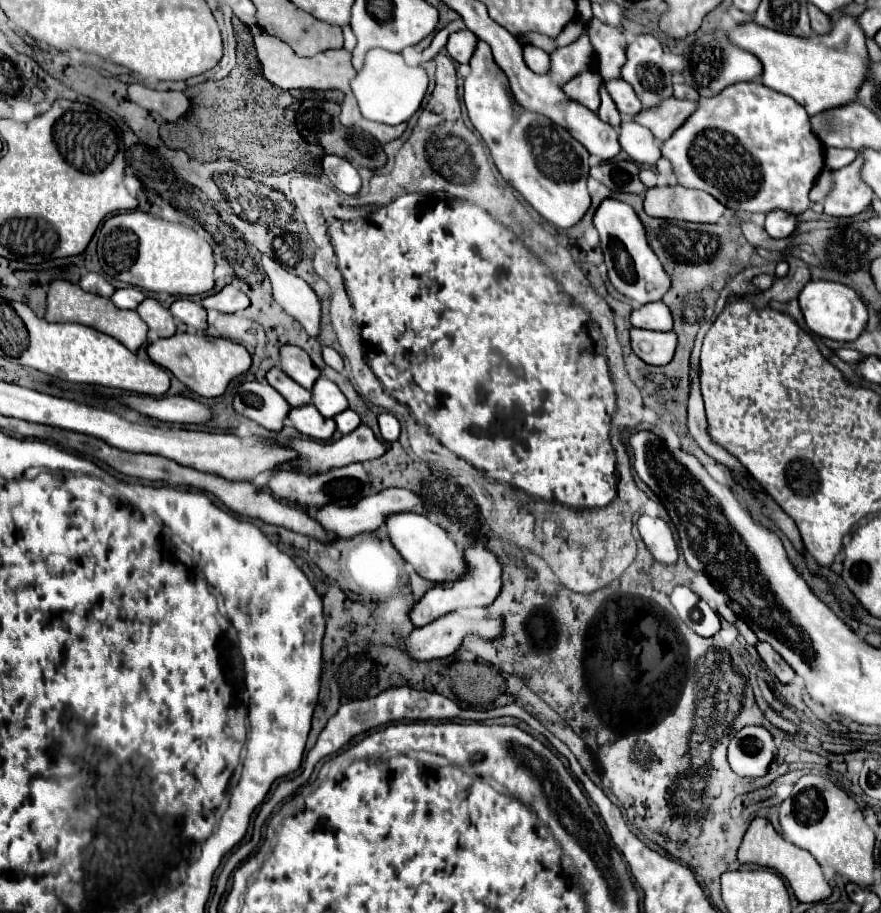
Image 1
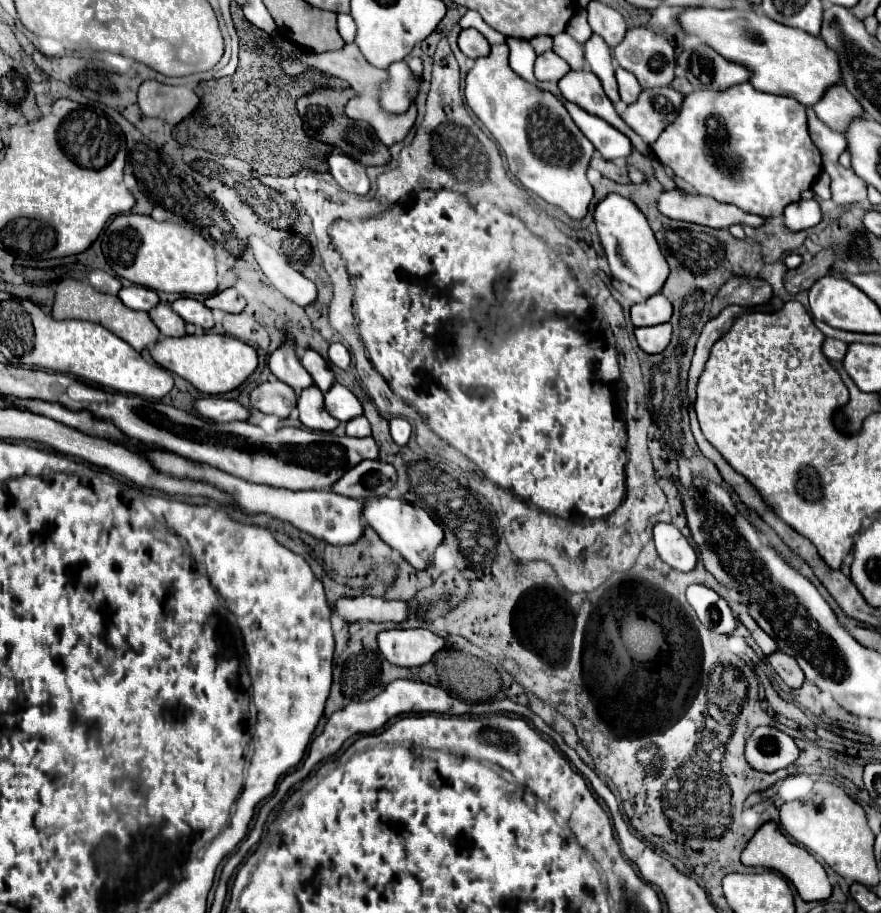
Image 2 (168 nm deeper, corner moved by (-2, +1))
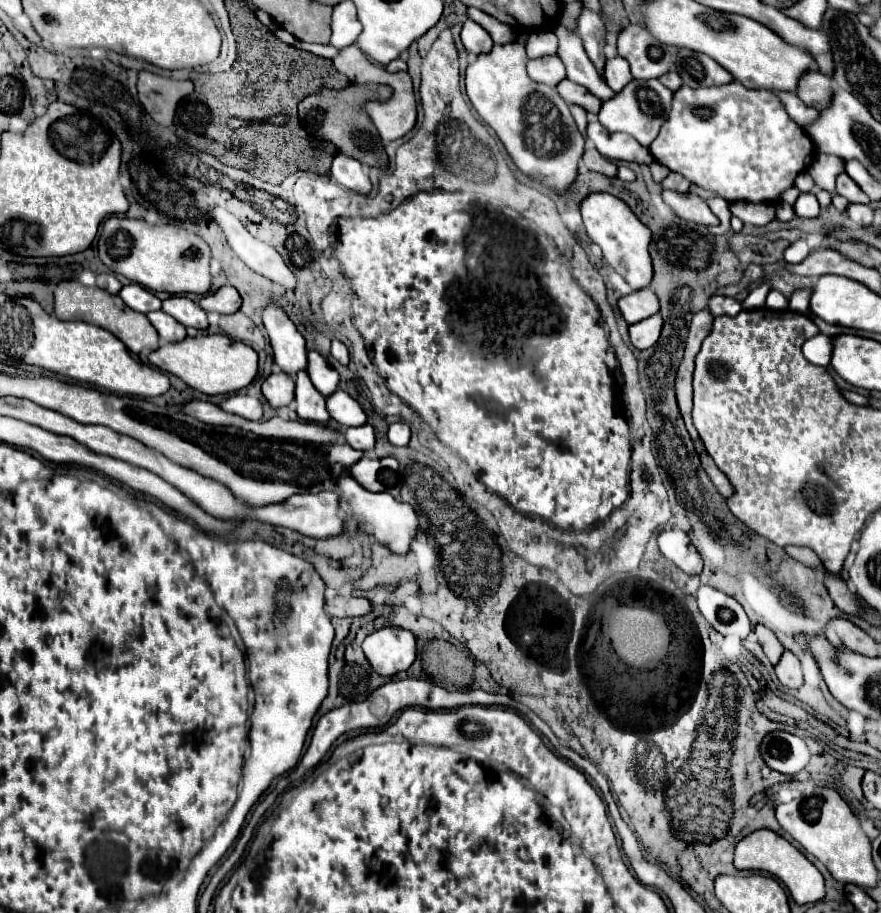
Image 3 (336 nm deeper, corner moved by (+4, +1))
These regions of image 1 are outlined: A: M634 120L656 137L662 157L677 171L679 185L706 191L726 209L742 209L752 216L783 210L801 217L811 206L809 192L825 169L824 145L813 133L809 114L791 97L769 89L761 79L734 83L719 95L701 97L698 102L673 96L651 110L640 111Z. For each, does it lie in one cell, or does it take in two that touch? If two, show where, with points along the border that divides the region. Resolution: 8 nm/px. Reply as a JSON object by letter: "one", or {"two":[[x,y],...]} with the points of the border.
{"A":{"two":[[697,102],[696,108],[692,113],[664,141],[659,143]]}}

